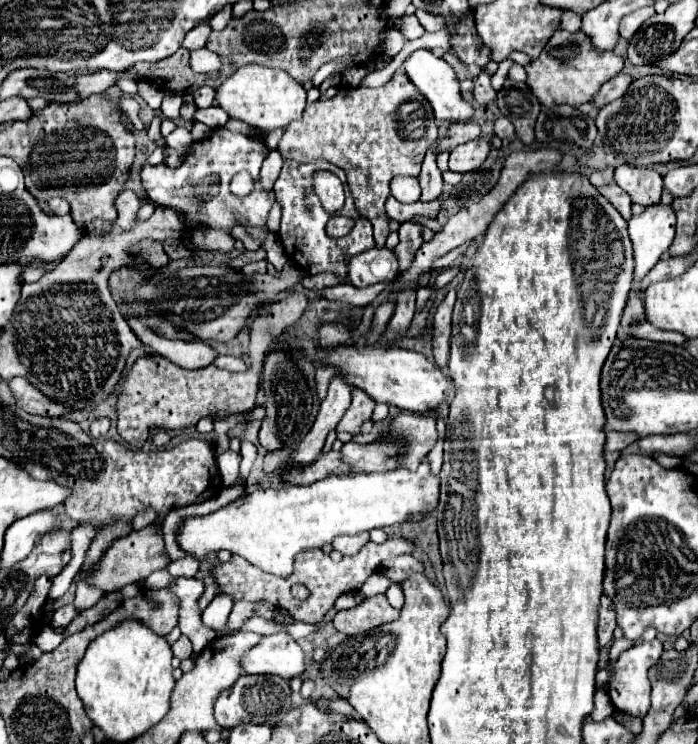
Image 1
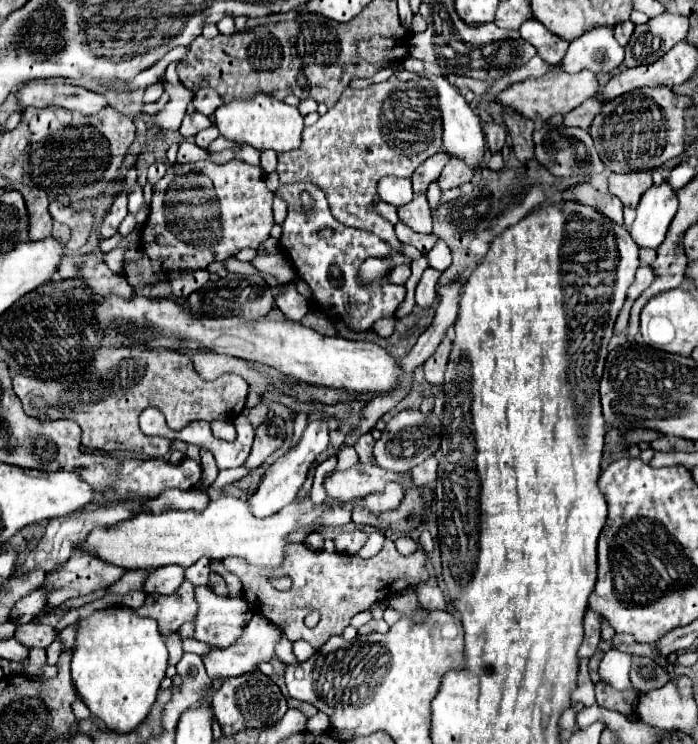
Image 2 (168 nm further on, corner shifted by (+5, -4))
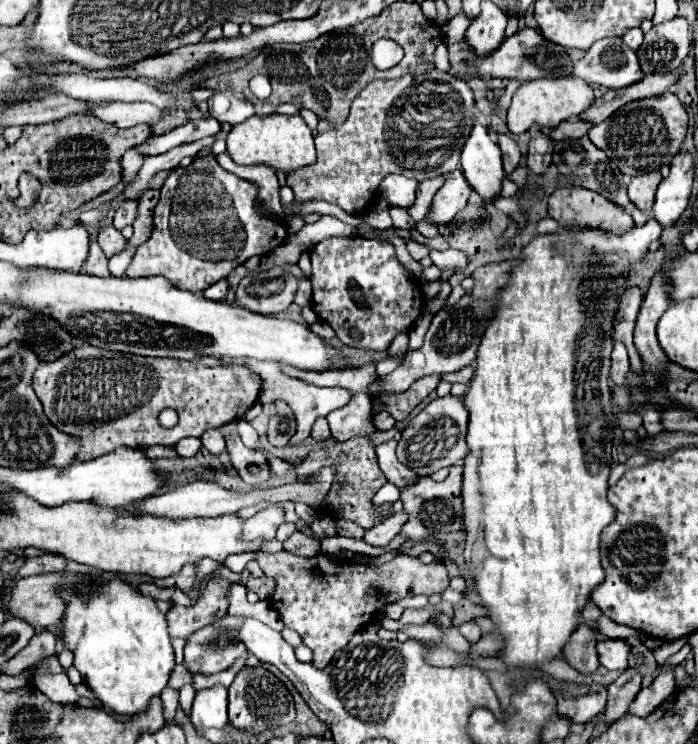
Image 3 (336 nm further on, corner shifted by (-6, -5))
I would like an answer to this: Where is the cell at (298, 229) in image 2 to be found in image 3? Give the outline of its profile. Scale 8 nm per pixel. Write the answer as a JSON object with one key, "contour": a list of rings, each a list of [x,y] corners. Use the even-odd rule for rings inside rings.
{"contour":[[[328,237],[312,249],[310,259],[312,259],[310,283],[314,287],[312,309],[322,321],[326,321],[336,331],[336,337],[348,347],[386,351],[392,339],[398,333],[408,333],[412,323],[422,313],[424,307],[422,287],[418,283],[412,283],[410,273],[398,263],[394,247],[388,243],[364,237]],[[350,329],[362,331],[362,339],[352,339],[348,335]]]}

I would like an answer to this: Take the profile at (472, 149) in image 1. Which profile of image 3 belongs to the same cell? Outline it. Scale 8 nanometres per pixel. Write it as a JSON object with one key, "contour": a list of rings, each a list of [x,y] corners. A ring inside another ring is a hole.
{"contour":[[[460,169],[448,173],[444,185],[434,195],[426,221],[430,221],[436,227],[448,225],[456,217],[456,213],[466,207],[470,193],[472,193],[472,187],[468,187],[464,173]]]}

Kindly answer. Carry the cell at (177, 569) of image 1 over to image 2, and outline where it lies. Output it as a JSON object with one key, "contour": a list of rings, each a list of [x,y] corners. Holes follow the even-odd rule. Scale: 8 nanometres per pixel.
{"contour":[[[201,558],[199,562],[195,562],[189,570],[185,570],[185,580],[189,580],[191,584],[205,584],[209,580],[209,560]]]}

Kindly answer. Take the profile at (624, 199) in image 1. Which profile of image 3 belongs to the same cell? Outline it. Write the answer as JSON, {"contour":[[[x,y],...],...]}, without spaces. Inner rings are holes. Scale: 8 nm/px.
{"contour":[[[584,187],[556,189],[550,195],[550,201],[548,201],[548,215],[552,219],[556,219],[562,227],[568,227],[568,229],[570,227],[596,227],[596,229],[602,229],[602,231],[610,231],[610,233],[622,235],[624,231],[630,231],[634,227],[634,221],[632,221],[628,211],[624,211],[622,207],[610,203],[600,193],[584,189]]]}

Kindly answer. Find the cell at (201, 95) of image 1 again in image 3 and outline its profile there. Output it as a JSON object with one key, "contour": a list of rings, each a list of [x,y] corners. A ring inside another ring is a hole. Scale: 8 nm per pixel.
{"contour":[[[236,91],[214,93],[208,101],[208,107],[214,119],[218,119],[220,123],[226,121],[230,125],[242,123],[244,119],[254,115],[254,105],[242,93],[236,93]]]}

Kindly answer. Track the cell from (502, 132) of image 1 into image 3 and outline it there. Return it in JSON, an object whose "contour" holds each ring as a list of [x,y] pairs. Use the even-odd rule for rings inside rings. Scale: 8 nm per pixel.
{"contour":[[[498,135],[498,145],[500,145],[500,149],[502,149],[504,171],[506,171],[506,175],[508,175],[508,173],[512,173],[512,171],[518,167],[522,155],[520,155],[518,145],[516,145],[508,135]]]}

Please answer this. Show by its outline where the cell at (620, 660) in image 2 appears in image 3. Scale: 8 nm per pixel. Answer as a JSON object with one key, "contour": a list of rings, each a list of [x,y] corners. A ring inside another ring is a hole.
{"contour":[[[604,639],[598,641],[598,659],[600,665],[604,665],[610,671],[626,671],[628,669],[628,653],[630,653],[630,645],[622,639]]]}

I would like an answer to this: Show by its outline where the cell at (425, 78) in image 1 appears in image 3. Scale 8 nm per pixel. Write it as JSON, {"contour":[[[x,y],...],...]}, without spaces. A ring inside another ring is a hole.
{"contour":[[[474,125],[472,135],[462,149],[460,165],[468,185],[482,197],[484,203],[500,195],[504,179],[500,147],[492,141],[484,125]]]}

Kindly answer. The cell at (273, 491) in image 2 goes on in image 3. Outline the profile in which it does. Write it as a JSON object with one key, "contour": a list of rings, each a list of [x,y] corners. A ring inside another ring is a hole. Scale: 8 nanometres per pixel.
{"contour":[[[276,505],[256,513],[254,517],[246,519],[244,529],[242,529],[242,539],[264,539],[270,541],[276,535],[276,529],[284,523],[284,511],[278,509]]]}

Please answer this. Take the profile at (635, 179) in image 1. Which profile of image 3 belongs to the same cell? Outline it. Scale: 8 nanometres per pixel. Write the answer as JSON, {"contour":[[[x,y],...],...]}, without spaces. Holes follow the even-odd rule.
{"contour":[[[658,171],[632,177],[632,181],[630,181],[630,185],[628,185],[630,201],[632,201],[638,209],[642,209],[642,211],[650,211],[660,181],[662,181],[662,175],[660,175]]]}

